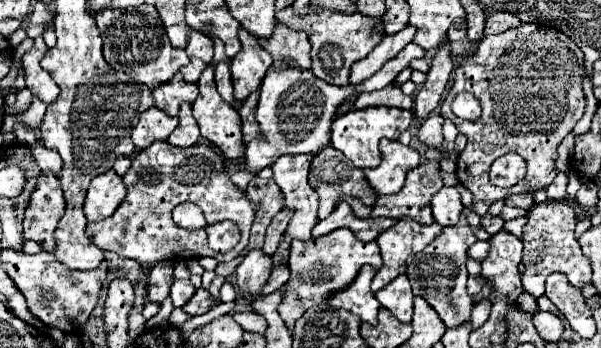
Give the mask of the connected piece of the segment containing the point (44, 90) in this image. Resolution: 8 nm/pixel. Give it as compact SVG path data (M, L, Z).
M42 37L34 39L34 47L26 53L26 59L22 59L24 69L26 69L26 87L44 99L46 103L52 103L58 97L58 85L50 79L50 75L40 67L40 59L46 53L46 43Z

